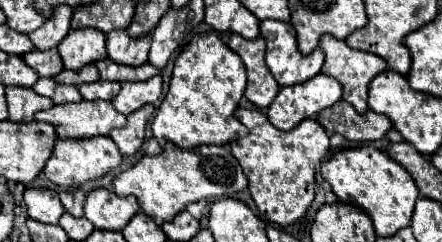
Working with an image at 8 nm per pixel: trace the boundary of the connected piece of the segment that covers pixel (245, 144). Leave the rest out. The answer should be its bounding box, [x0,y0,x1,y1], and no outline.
[231,108,329,226]

